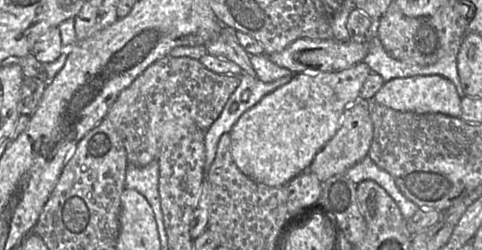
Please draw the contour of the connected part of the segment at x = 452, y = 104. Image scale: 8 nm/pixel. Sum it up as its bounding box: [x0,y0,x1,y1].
[374,75,461,118]

